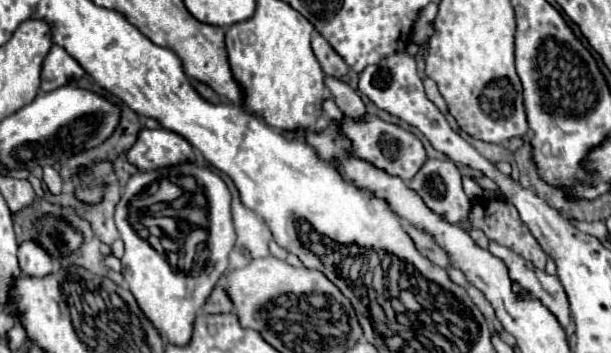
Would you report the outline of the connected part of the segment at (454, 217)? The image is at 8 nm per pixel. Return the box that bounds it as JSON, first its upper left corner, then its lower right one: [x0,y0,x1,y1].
[408,159,470,223]

